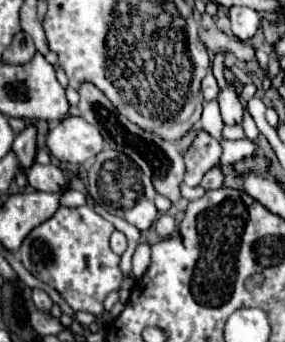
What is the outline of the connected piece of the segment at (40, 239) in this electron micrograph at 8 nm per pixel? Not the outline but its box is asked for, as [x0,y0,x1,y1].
[21,205,123,315]

